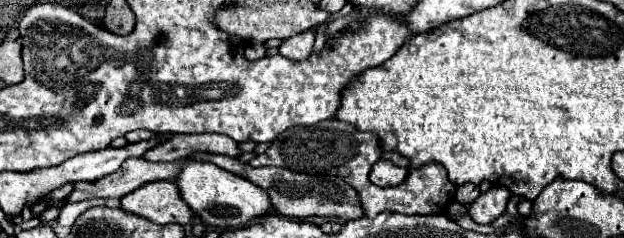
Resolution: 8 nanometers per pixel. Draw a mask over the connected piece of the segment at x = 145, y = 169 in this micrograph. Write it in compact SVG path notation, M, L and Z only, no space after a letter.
M127 158L121 168L95 182L77 182L67 202L81 202L89 198L123 198L143 184L173 180L179 176L183 160L175 162L147 162L145 158Z

